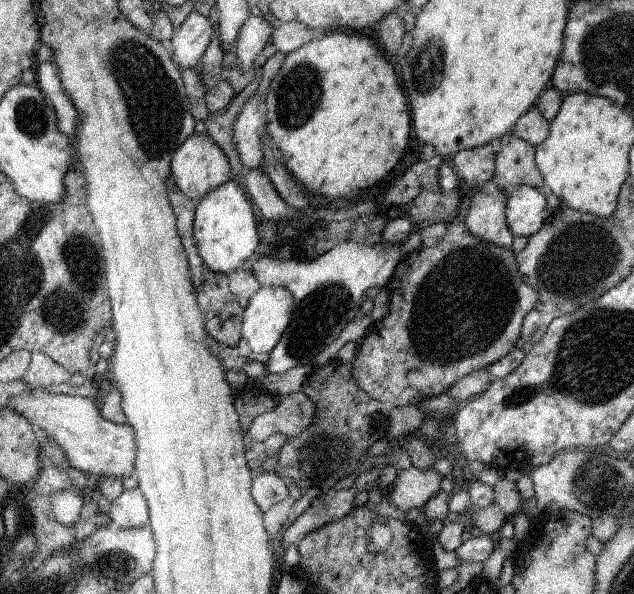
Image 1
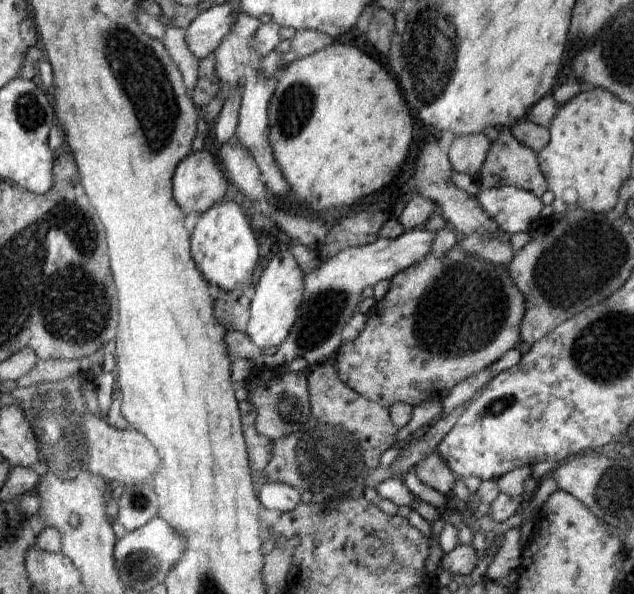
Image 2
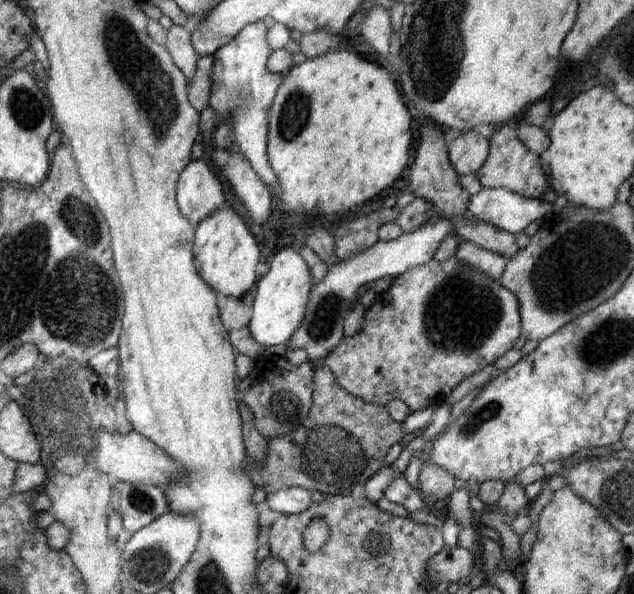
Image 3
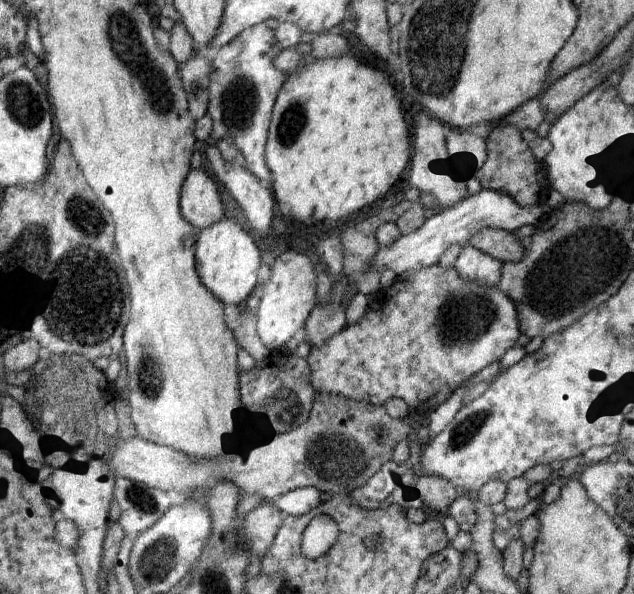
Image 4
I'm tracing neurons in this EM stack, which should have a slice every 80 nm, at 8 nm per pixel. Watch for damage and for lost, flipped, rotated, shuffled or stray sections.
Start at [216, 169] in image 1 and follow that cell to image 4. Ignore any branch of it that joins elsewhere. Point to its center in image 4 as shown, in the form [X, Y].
[202, 206]

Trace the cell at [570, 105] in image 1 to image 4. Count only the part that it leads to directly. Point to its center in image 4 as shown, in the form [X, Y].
[597, 145]

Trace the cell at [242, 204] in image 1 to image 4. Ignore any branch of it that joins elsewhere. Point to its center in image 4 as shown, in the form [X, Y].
[227, 262]

